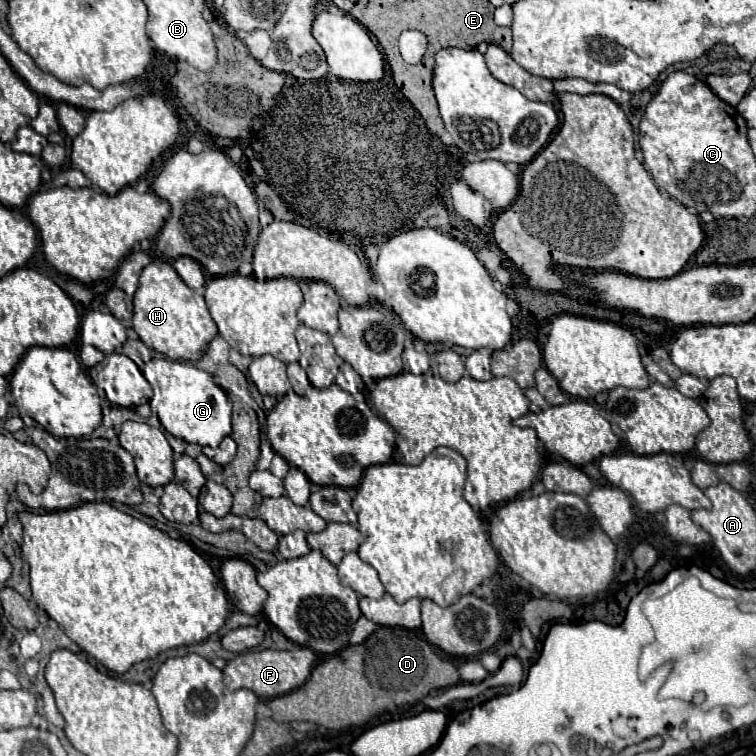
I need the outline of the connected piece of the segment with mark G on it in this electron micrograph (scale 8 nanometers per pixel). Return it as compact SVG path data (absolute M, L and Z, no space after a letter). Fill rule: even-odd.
M153 358L142 371L153 396L149 400L151 412L160 418L160 424L184 442L216 448L226 436L232 434L232 404L226 392L214 384L212 376L194 364L176 362L168 358Z

